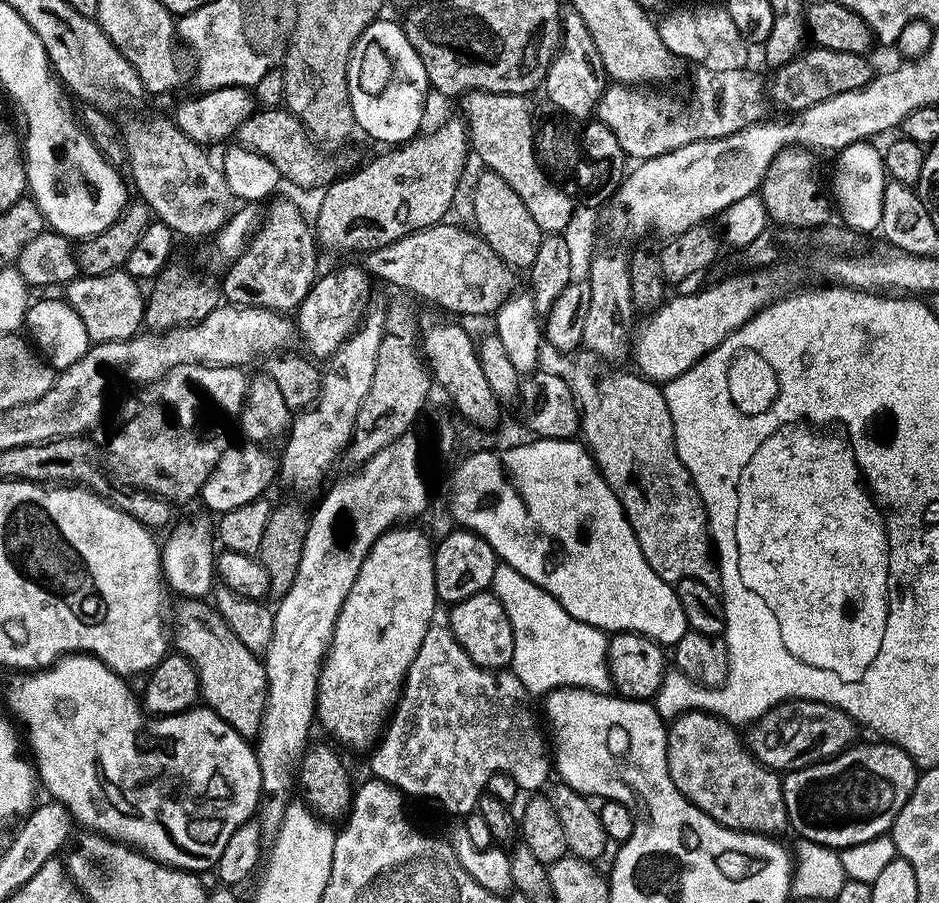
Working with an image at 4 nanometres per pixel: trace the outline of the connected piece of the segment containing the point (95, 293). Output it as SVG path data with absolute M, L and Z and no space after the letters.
M119 269L94 278L79 277L65 287L64 296L82 318L93 343L123 342L136 336L145 323L148 300L141 288L125 269Z

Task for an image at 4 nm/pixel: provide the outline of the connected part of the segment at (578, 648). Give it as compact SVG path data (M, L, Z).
M536 587L536 626L532 622L534 620L526 620L526 616L511 620L515 648L510 670L526 686L529 695L543 697L561 688L585 688L601 694L611 689L607 633L578 622L540 587Z

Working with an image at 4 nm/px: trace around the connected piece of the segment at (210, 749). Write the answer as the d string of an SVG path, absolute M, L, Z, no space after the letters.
M73 654L57 663L54 670L44 670L33 675L25 684L16 684L8 692L8 704L17 718L24 723L28 731L28 740L32 743L32 752L36 755L36 768L40 771L40 780L48 787L53 801L68 808L72 819L80 828L88 828L89 833L106 836L110 840L128 845L144 853L152 860L169 868L179 868L182 872L193 874L211 873L222 858L222 850L230 846L230 838L238 834L242 826L253 823L260 811L262 796L262 770L255 747L239 732L234 731L217 712L207 706L191 707L186 712L163 718L149 718L142 711L141 701L128 689L129 681L117 672L112 672L95 656Z

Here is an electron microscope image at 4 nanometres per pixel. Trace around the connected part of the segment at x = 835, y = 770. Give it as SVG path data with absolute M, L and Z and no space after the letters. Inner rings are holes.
M887 742L876 743L880 744L857 743L833 760L815 764L801 772L789 772L783 777L788 823L801 841L808 840L818 846L843 850L862 846L862 842L874 842L874 838L891 833L898 822L898 814L902 814L916 789L918 764L903 748Z

